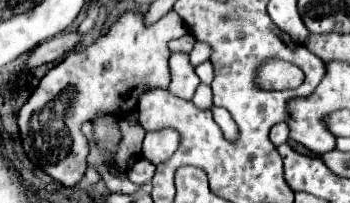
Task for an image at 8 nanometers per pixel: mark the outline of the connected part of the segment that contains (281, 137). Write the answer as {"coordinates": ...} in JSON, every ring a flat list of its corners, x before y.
{"coordinates":[[285,122,275,124,275,126,271,128,271,142,273,142,275,146,279,146,279,144,287,142,287,138,289,138,289,128,287,128,287,124,285,124]]}

